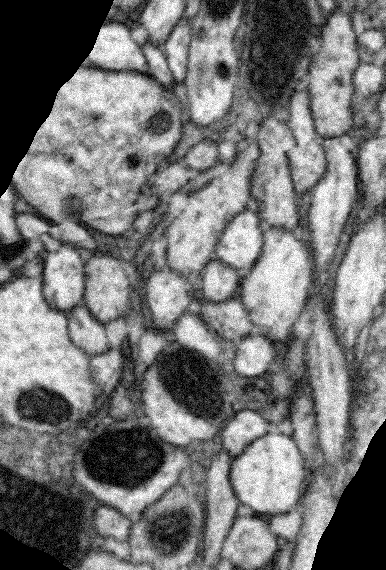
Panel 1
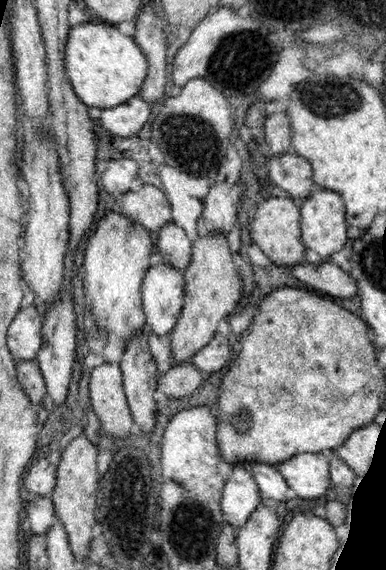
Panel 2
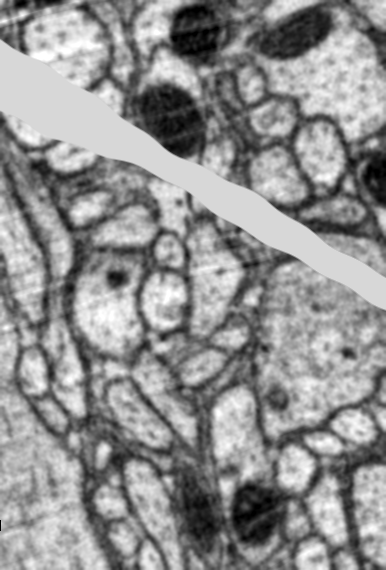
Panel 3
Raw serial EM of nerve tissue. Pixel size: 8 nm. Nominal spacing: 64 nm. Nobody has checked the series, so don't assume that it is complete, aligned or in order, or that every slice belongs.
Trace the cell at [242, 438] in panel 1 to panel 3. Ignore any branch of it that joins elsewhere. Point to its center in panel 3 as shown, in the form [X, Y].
[76, 154]

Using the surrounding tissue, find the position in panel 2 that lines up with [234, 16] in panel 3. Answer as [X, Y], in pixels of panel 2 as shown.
[286, 52]

